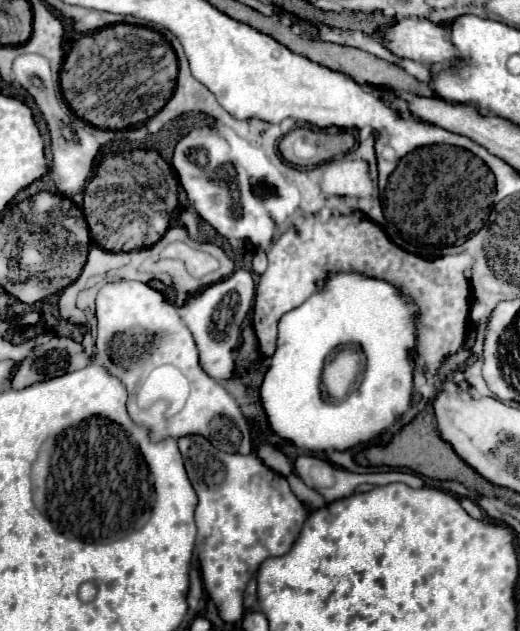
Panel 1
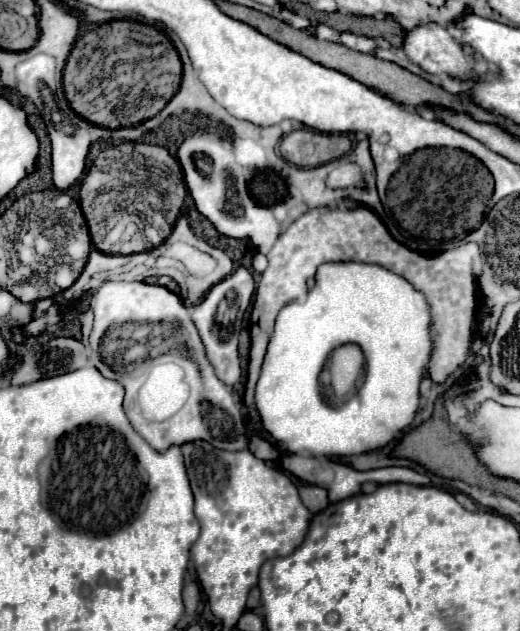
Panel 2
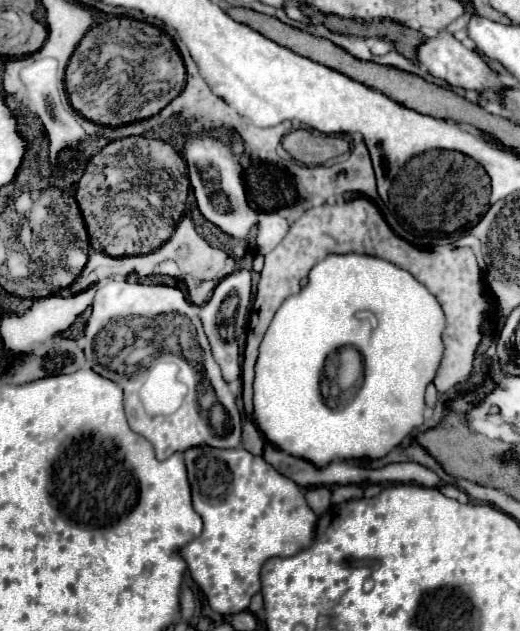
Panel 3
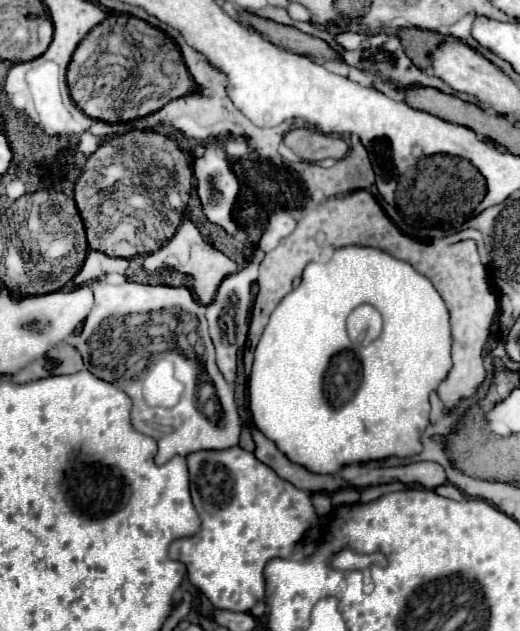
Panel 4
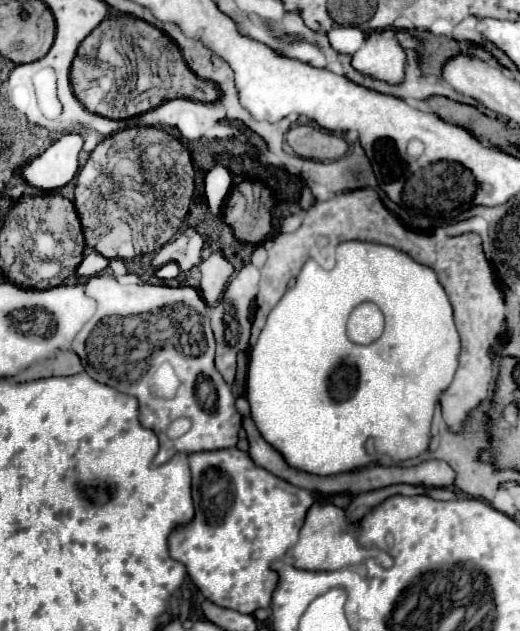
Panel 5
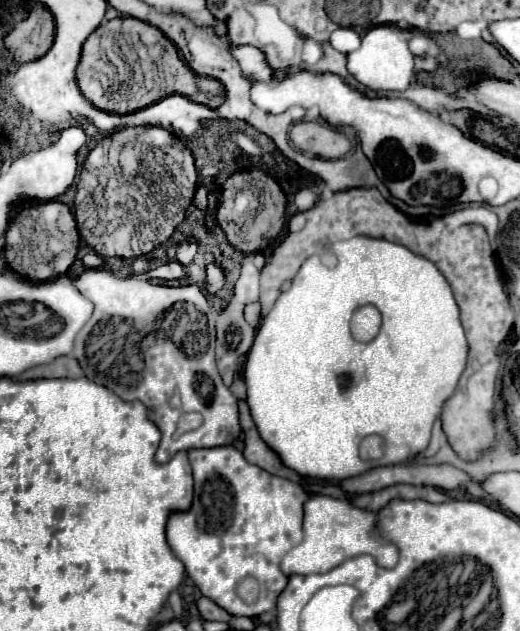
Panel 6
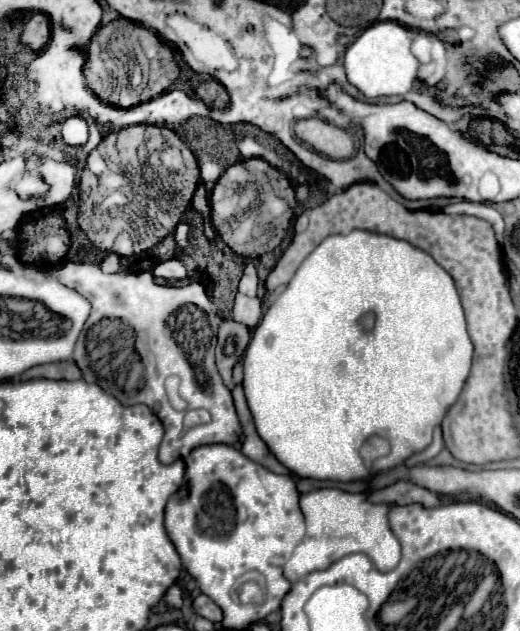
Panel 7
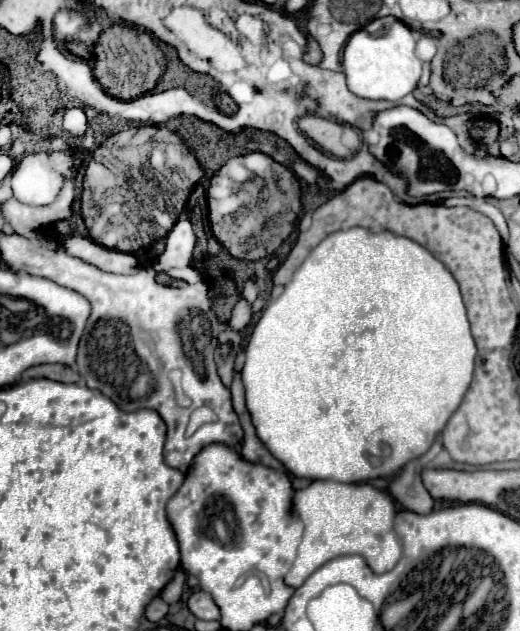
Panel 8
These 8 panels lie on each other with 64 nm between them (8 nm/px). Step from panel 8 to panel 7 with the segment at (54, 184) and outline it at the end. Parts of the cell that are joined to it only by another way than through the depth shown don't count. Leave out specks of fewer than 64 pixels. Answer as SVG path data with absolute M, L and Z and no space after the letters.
M26 174L18 184L16 184L16 192L20 194L20 198L30 198L30 196L42 196L46 194L48 186L42 182L42 178L38 174Z

